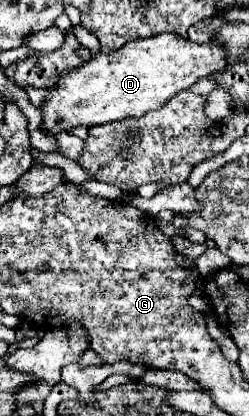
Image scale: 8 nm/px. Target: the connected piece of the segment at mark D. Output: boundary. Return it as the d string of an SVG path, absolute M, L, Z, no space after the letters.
M156 34L152 38L126 42L126 46L116 52L98 52L82 66L60 74L40 104L40 130L46 136L54 136L76 126L92 128L130 116L140 118L150 110L158 110L168 98L180 90L188 90L200 78L224 68L226 50L216 42L194 44L176 34Z

